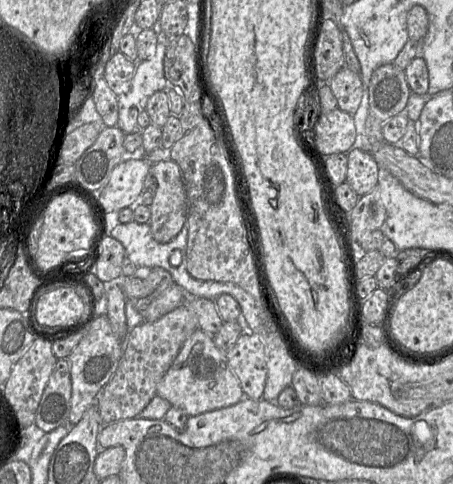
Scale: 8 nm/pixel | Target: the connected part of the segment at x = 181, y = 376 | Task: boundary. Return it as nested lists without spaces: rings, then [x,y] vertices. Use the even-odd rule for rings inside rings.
[[[196,329],[183,343],[176,358],[157,385],[156,395],[168,400],[188,416],[232,406],[245,396],[226,353],[213,341],[213,336]]]

